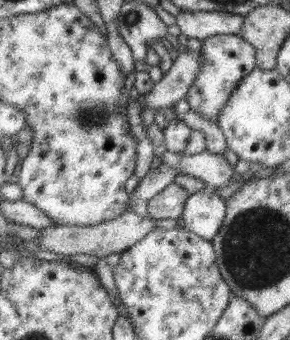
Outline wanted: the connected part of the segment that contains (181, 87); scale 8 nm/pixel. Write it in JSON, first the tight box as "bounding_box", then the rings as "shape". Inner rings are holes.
{"bounding_box":[138,51,201,112],"shape":[[[181,51],[173,66],[153,88],[138,98],[142,111],[155,109],[162,112],[186,98],[187,91],[197,79],[201,67],[201,53]]]}

